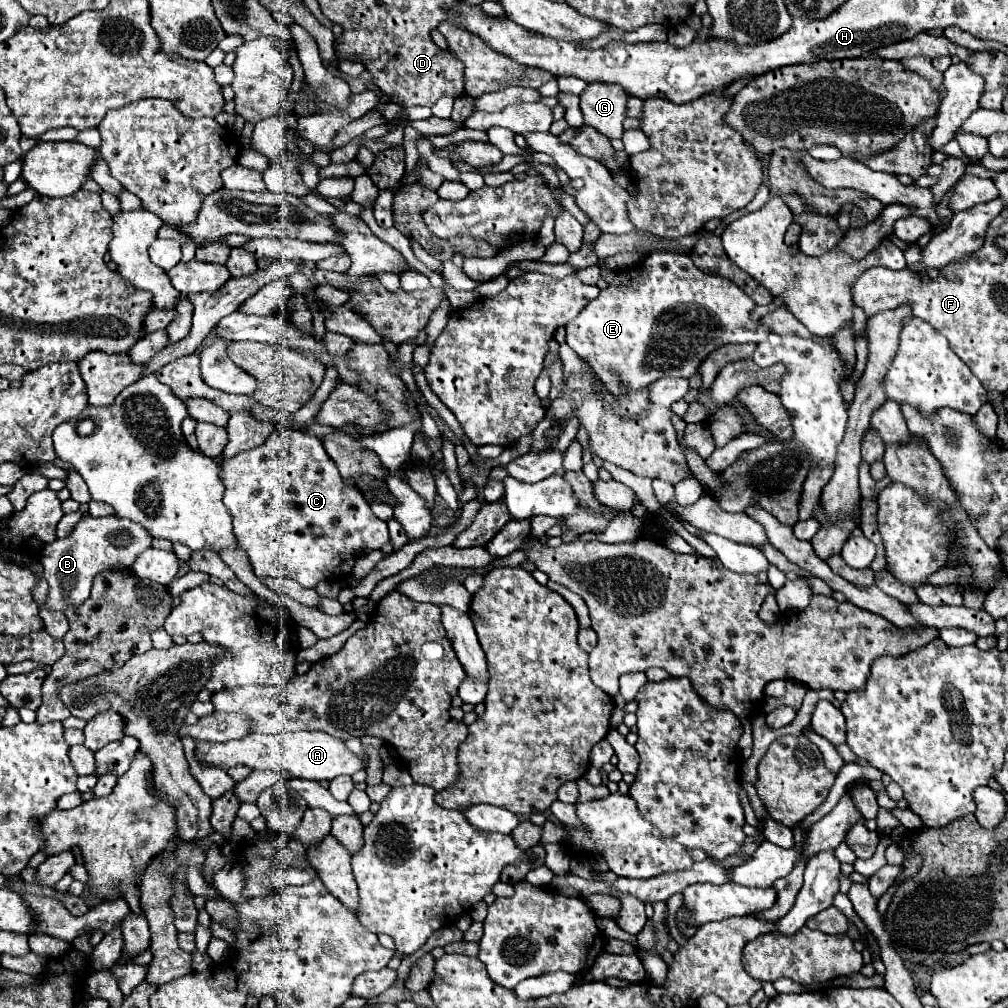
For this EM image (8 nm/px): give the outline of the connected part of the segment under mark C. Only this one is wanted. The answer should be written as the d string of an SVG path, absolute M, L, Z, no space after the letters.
M292 428L274 430L262 446L224 460L220 468L226 486L224 504L234 516L234 534L254 564L256 576L292 578L304 588L314 588L320 580L348 576L360 548L380 550L388 540L386 522L374 516L360 490L342 480L334 460L316 436Z

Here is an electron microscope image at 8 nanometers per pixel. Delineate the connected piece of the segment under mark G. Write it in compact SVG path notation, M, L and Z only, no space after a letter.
M588 84L580 96L584 124L596 128L610 140L622 138L628 94L616 84Z

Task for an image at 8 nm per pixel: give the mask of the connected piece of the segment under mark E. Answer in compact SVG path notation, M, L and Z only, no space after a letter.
M652 252L646 260L630 270L610 272L602 270L602 278L608 280L608 288L600 296L586 304L586 308L566 324L566 342L582 358L586 358L598 376L608 384L614 396L622 396L628 386L640 388L652 384L662 376L690 378L696 374L700 362L724 344L762 342L770 328L750 320L754 302L728 278L700 272L690 256L674 252Z

